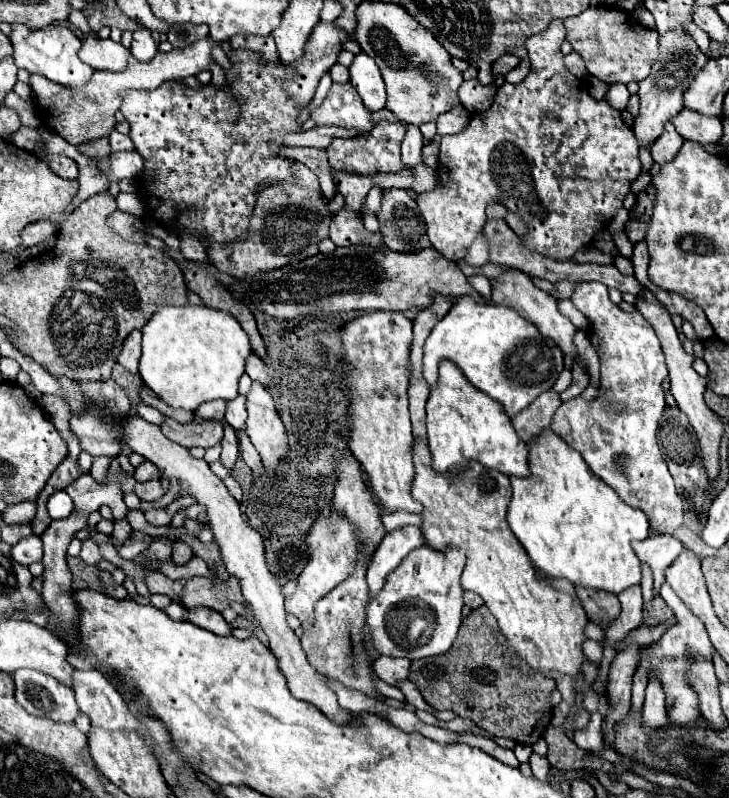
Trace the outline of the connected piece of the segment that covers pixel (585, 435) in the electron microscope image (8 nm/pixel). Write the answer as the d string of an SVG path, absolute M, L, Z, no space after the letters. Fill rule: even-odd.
M598 282L576 284L570 300L590 322L588 338L600 358L600 394L592 402L582 396L562 402L550 428L578 450L590 470L612 486L626 504L642 510L652 530L672 534L682 524L684 502L656 440L658 420L666 406L662 380L668 376L658 336L642 314L620 310L608 298L608 288ZM612 404L622 408L614 410Z

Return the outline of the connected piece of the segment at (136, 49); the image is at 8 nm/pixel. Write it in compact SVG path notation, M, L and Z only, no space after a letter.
M140 28L140 30L134 32L134 40L132 40L130 52L140 62L146 62L146 60L154 58L154 54L158 52L158 46L156 46L154 38L150 36L148 28Z

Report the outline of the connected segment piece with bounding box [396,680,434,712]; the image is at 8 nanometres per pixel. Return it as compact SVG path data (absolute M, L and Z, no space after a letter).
M400 680L396 686L402 690L402 694L404 694L404 698L406 698L406 702L408 702L408 704L412 704L414 708L426 710L426 712L434 712L434 708L430 708L430 706L424 702L422 694L418 692L418 688L416 688L410 680Z

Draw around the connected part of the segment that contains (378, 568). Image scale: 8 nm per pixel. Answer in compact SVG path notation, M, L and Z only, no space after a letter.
M402 526L402 528L388 532L382 538L382 542L376 548L372 562L368 566L368 574L366 574L366 582L368 582L368 590L370 590L368 600L372 600L376 592L380 592L386 576L404 560L404 556L422 544L424 544L422 532L418 526Z

